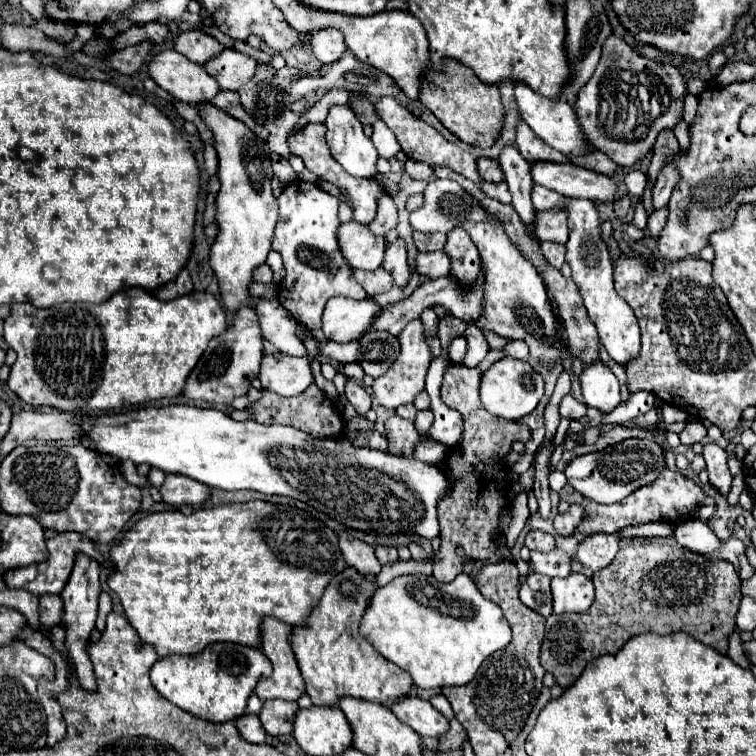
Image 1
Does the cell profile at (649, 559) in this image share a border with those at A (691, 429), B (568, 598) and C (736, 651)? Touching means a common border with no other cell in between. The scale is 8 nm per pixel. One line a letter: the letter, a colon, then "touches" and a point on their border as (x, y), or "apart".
A: apart
B: touches (587, 608)
C: touches (727, 642)

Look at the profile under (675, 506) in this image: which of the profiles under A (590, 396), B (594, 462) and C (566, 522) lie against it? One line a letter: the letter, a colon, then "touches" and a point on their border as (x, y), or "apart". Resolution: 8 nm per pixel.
A: apart
B: touches (616, 501)
C: touches (583, 513)

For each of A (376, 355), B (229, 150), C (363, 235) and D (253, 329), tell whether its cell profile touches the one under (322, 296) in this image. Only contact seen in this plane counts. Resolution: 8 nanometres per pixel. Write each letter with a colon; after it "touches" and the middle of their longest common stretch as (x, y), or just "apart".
A: apart
B: touches (276, 222)
C: touches (340, 249)
D: apart

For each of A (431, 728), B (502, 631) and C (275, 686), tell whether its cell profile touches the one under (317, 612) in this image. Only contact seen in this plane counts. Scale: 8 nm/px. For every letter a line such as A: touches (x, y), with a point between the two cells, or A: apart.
A: touches (399, 699)
B: touches (375, 648)
C: touches (296, 659)

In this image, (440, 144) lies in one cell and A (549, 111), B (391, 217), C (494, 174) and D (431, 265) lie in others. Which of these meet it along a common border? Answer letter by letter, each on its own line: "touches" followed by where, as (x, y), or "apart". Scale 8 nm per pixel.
A: apart
B: apart
C: touches (481, 175)
D: apart

